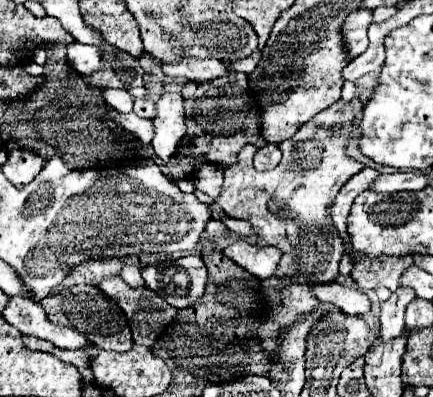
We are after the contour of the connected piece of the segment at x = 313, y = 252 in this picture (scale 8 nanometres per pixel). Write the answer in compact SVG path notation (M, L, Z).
M338 100L328 106L328 110L316 114L316 118L310 118L306 126L300 126L290 140L282 142L282 160L274 170L256 172L252 158L258 148L254 144L246 144L238 154L238 162L224 168L224 182L216 200L201 191L194 191L200 202L216 203L228 216L248 220L258 236L256 244L272 244L284 252L276 276L260 284L270 314L258 334L262 338L262 346L274 360L278 358L274 340L280 330L318 304L306 284L334 280L338 276L338 262L346 254L344 240L332 222L330 206L340 188L358 170L366 168L346 154L346 144L354 126L352 122L352 104Z

